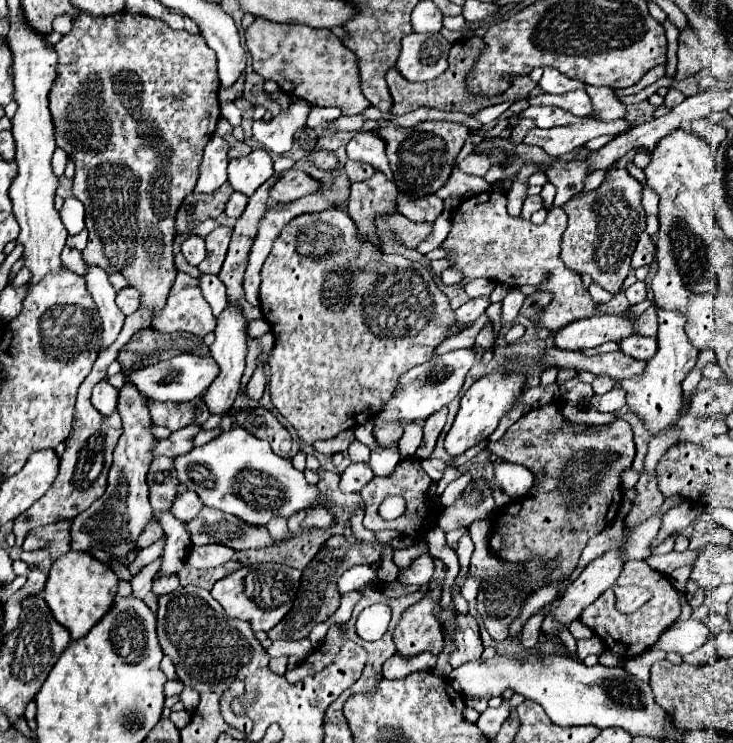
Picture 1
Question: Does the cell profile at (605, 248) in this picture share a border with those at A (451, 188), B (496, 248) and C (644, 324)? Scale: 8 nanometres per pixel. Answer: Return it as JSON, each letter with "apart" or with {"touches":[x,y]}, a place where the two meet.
{"A":"apart","B":{"touches":[561,245]},"C":"apart"}

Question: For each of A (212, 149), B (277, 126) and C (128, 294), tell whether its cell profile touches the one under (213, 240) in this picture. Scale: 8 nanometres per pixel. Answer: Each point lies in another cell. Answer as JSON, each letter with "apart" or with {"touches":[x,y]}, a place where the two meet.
{"A":"apart","B":"apart","C":"apart"}

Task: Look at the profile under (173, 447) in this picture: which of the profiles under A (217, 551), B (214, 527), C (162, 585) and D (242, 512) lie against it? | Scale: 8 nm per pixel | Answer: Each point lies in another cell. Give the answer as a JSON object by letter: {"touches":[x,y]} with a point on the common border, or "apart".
{"A":"apart","B":"apart","C":"apart","D":{"touches":[184,453]}}

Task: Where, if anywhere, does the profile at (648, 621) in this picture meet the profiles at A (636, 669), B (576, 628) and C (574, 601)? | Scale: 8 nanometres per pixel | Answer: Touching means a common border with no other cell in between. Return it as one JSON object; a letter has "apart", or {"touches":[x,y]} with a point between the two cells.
{"A":{"touches":[641,653]},"B":{"touches":[587,626]},"C":{"touches":[604,591]}}

